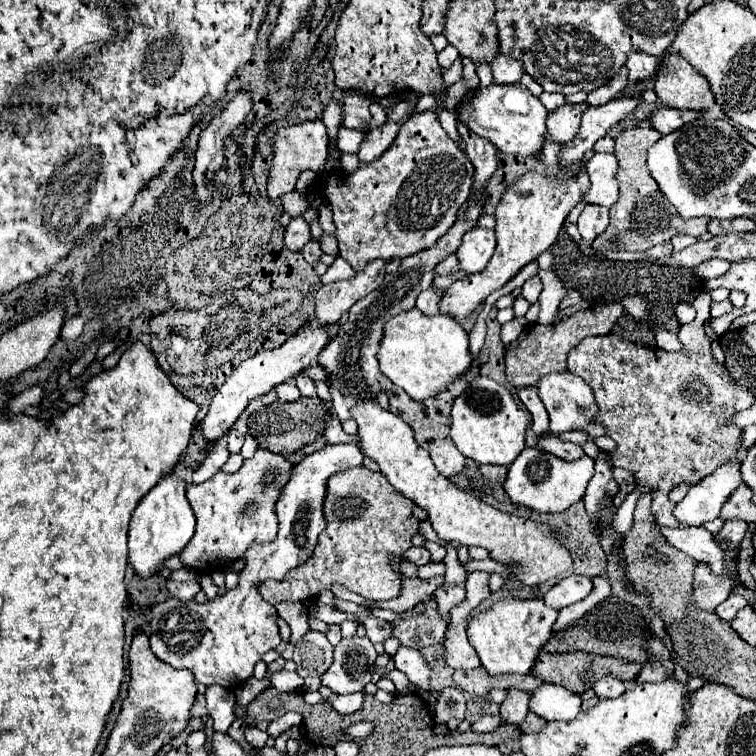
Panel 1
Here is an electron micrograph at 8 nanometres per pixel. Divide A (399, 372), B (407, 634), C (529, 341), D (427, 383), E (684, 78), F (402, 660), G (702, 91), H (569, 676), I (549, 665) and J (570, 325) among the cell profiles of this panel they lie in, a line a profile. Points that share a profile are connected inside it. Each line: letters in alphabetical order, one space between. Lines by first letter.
A D
B
C J
E G
F
H I

